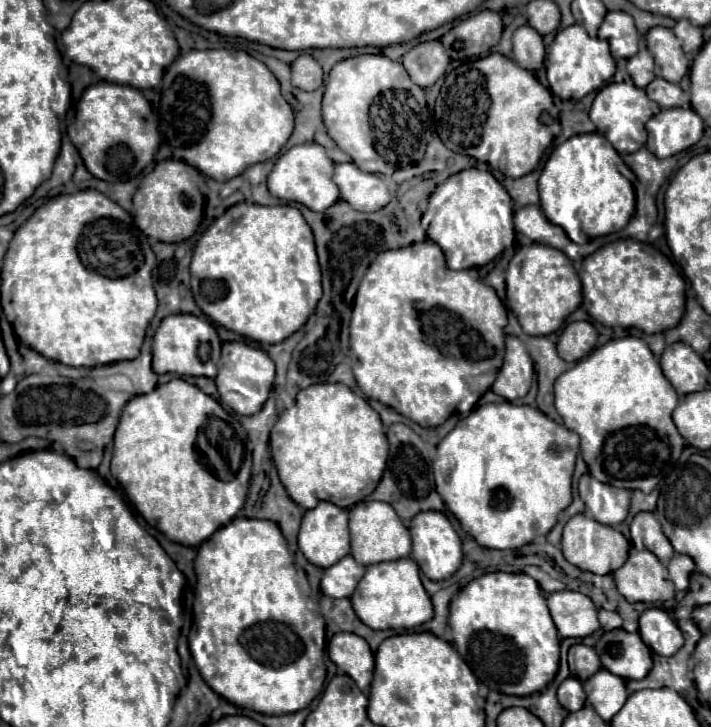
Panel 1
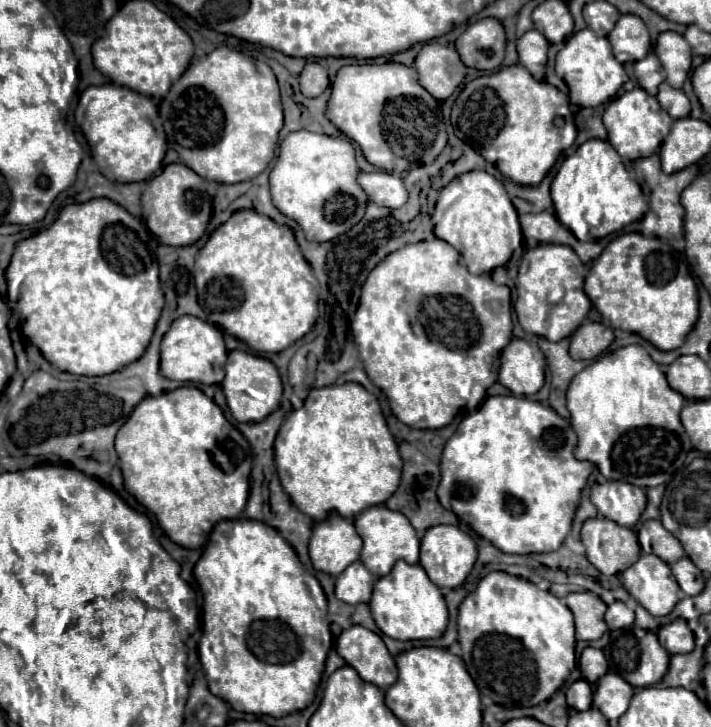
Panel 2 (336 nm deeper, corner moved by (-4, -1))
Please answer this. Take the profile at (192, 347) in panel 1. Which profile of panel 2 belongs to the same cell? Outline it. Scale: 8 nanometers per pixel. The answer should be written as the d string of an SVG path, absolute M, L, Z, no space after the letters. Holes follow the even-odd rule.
M185 315L175 319L161 341L159 371L167 379L191 381L191 383L203 383L203 385L221 383L225 377L225 369L223 369L225 361L227 361L227 349L223 343L221 329L199 317Z

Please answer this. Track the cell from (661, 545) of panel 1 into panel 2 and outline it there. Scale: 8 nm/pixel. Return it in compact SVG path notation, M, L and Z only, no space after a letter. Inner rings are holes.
M659 519L644 522L638 530L638 540L644 553L655 554L669 565L685 555L681 541L673 533L667 533Z

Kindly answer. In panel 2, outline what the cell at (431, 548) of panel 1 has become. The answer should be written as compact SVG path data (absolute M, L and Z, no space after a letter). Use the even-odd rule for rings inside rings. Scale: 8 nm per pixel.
M435 525L435 527L427 529L427 533L421 541L419 563L427 571L431 581L435 581L435 585L447 587L447 589L459 587L471 573L475 561L477 561L477 545L465 531L461 531L455 525Z

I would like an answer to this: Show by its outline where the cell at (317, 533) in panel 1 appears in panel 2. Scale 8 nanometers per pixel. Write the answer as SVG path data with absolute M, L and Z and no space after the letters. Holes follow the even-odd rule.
M337 513L329 519L315 523L309 541L309 557L317 571L339 575L351 563L359 559L359 549L363 541L355 531L355 525Z

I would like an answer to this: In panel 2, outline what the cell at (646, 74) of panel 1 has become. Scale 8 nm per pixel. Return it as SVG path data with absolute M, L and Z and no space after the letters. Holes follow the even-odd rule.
M653 51L643 61L635 63L635 77L649 95L657 95L657 87L665 81L665 73Z

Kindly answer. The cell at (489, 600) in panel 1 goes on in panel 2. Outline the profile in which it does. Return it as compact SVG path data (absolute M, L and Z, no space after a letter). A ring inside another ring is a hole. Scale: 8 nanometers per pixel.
M493 571L459 605L459 645L463 661L479 691L503 707L535 707L547 701L577 666L574 616L563 599L541 591L527 579Z

